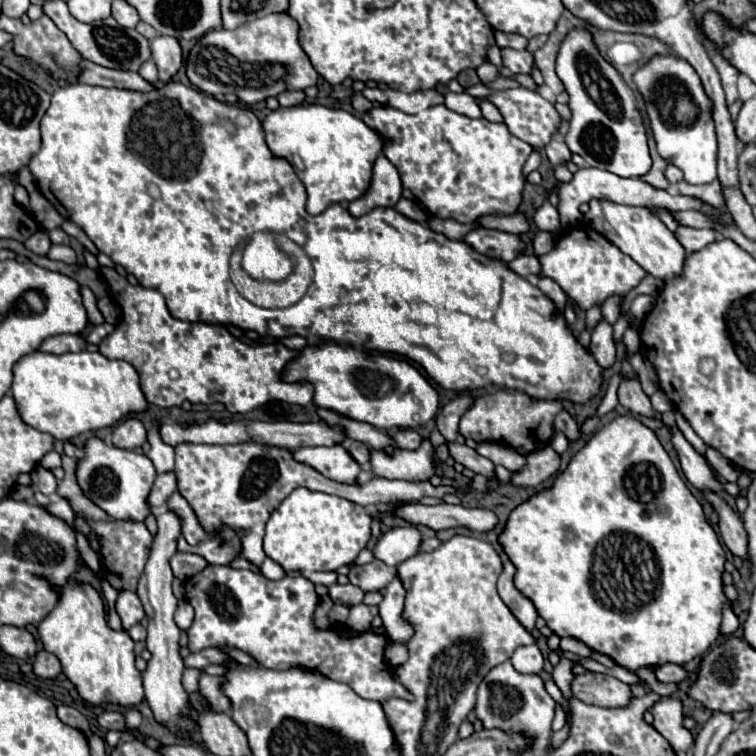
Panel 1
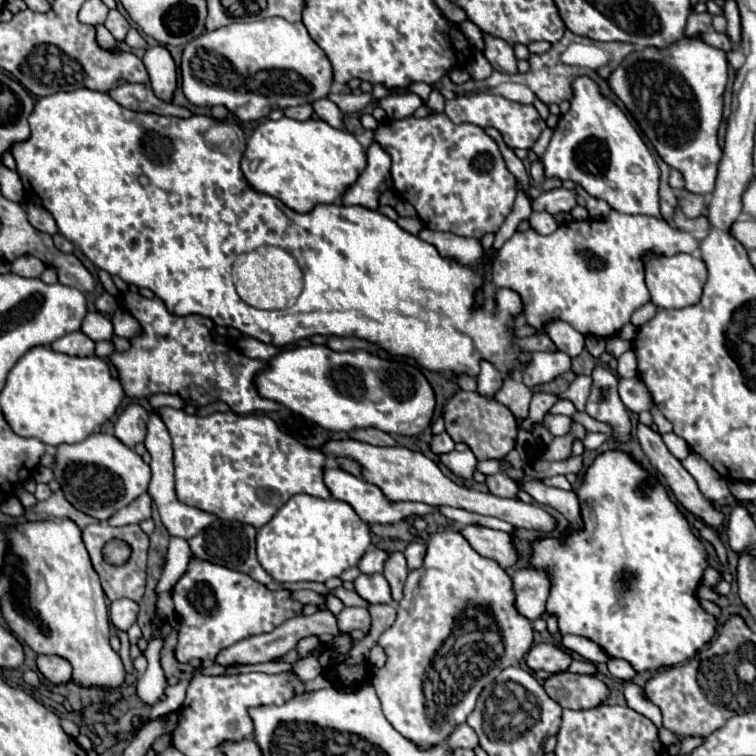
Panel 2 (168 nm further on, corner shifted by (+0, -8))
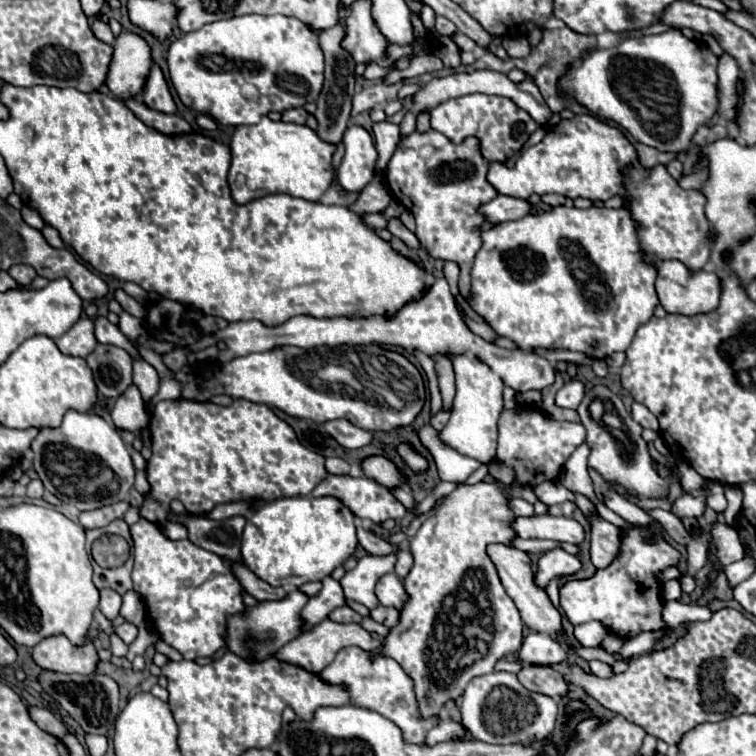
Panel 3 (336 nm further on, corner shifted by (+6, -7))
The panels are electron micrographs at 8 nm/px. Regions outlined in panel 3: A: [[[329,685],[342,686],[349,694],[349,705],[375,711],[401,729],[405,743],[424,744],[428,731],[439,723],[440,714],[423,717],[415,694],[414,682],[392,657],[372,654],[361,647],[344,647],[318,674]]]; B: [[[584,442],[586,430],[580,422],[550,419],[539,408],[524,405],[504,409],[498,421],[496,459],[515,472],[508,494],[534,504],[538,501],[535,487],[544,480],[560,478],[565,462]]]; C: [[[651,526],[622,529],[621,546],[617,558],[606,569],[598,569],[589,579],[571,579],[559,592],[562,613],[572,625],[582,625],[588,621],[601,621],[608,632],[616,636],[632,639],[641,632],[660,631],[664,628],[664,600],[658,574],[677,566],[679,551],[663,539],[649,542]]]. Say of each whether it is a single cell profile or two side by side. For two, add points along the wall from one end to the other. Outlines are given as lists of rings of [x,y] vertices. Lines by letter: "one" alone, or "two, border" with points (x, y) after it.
A: one
B: one
C: one

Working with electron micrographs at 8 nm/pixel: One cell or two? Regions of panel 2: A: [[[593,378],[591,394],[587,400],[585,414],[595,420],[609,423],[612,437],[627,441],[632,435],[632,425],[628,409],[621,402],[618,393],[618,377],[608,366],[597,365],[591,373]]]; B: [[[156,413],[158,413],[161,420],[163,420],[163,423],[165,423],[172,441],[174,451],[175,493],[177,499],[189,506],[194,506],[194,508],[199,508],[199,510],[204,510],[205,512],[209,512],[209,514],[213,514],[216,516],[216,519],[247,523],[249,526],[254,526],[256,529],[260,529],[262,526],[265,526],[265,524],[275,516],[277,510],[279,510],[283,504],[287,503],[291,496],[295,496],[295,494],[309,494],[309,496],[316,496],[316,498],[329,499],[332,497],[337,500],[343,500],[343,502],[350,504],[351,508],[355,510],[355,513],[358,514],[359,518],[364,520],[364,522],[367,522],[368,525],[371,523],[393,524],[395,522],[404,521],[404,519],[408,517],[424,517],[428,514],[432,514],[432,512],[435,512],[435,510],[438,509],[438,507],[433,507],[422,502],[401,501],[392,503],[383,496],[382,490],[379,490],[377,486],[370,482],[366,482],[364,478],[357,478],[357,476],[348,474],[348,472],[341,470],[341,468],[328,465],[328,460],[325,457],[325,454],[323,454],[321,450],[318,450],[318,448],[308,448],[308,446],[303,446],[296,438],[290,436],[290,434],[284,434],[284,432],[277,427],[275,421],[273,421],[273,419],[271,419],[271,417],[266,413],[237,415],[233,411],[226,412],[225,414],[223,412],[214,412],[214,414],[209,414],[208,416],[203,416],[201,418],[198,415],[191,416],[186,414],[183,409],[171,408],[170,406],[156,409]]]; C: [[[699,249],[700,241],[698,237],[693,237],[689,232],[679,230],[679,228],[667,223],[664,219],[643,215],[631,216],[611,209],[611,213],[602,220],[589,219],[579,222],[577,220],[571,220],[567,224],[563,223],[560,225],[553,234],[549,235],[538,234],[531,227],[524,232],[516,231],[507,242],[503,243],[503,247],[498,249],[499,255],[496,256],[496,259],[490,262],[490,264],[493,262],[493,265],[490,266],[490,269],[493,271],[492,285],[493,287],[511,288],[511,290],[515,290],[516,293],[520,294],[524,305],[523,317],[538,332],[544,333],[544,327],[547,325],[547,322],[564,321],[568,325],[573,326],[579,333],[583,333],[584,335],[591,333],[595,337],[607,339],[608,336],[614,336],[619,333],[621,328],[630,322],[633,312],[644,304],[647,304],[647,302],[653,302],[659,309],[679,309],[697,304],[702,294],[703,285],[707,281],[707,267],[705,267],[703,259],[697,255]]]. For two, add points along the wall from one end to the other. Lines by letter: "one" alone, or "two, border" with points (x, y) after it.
A: one
B: two, border (327, 464), (322, 470), (322, 477), (332, 496)
C: two, border (696, 254), (677, 252), (666, 255), (646, 252), (641, 260), (643, 279), (650, 300)

